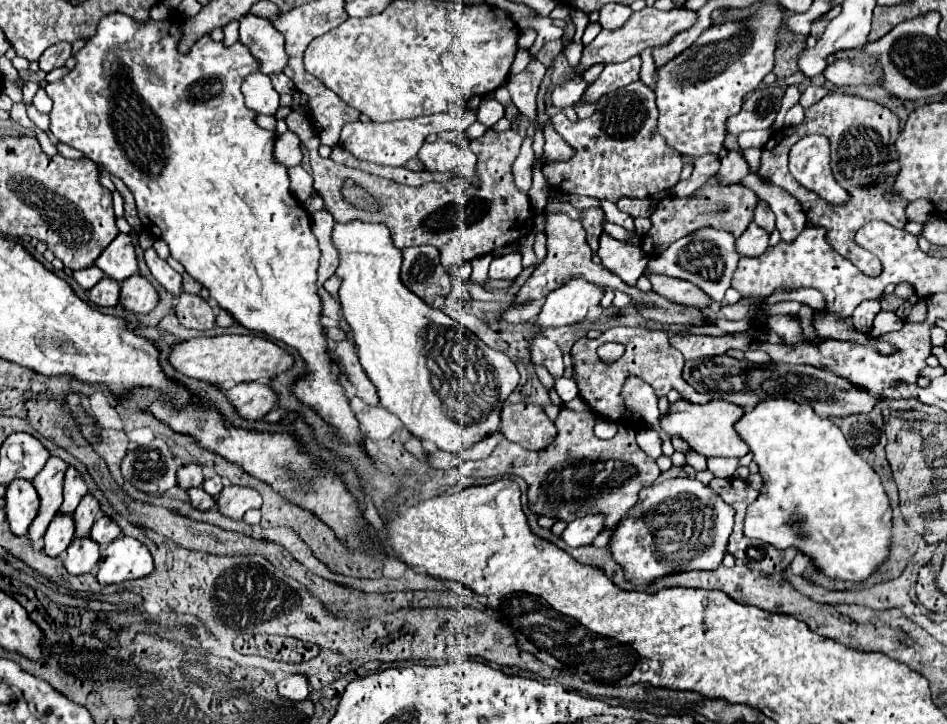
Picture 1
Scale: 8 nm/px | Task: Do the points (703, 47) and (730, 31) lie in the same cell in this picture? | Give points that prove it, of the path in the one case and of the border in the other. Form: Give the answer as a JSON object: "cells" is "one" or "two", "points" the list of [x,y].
{"cells":"one","points":[[725,45],[737,34]]}

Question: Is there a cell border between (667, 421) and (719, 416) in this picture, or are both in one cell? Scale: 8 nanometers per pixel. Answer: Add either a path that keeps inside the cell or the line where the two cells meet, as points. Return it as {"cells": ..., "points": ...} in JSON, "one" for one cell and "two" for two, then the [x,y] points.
{"cells":"one","points":[[692,420]]}

